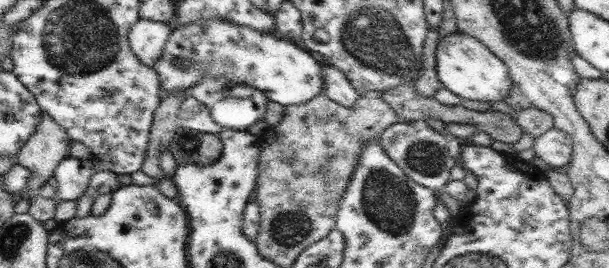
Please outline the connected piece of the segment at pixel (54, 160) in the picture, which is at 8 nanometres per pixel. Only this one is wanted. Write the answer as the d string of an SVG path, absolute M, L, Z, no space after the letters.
M42 111L42 119L30 139L18 150L17 163L30 172L30 195L44 183L49 183L58 164L70 155L72 140L48 113Z

